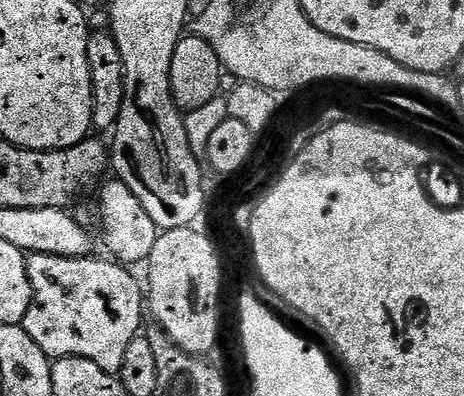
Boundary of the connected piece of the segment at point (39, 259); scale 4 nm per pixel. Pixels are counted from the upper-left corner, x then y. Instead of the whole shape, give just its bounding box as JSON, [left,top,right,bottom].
[22,255,146,375]

